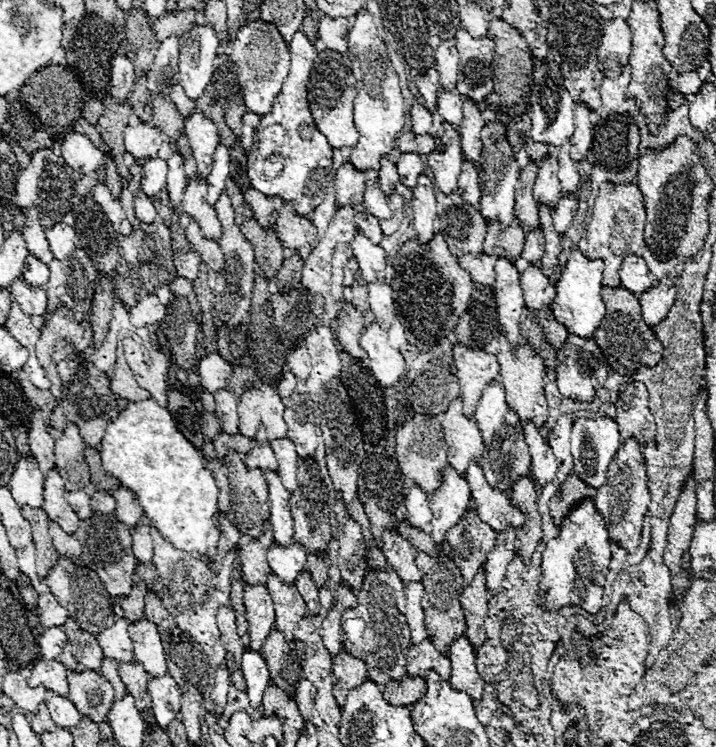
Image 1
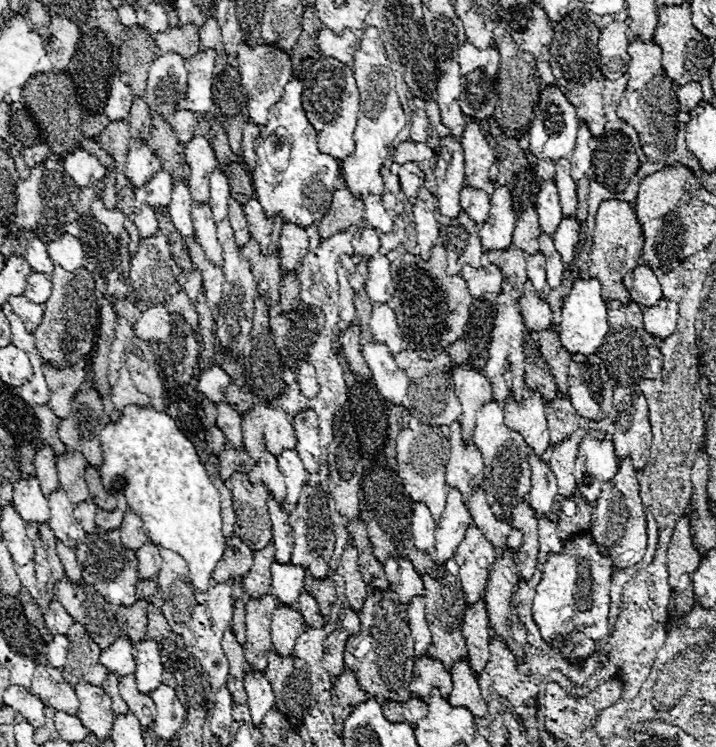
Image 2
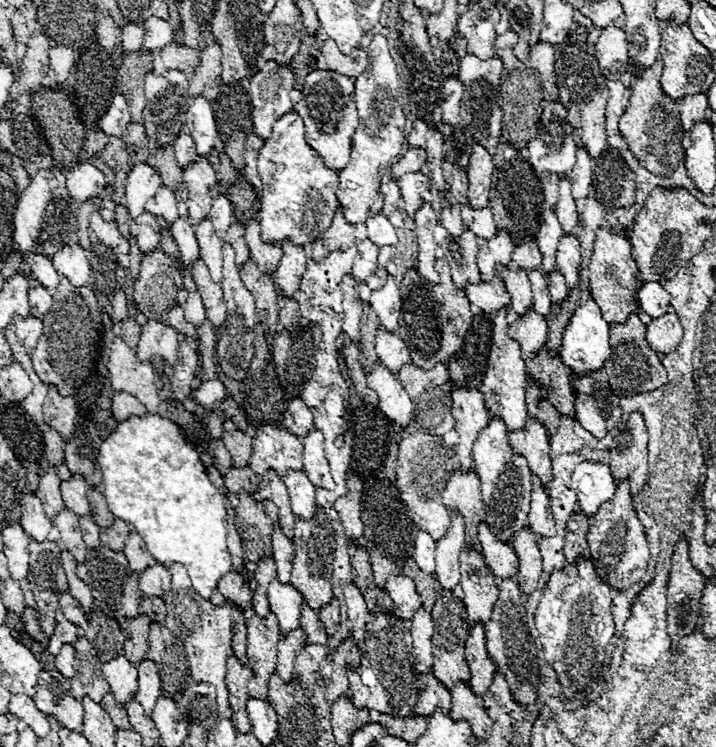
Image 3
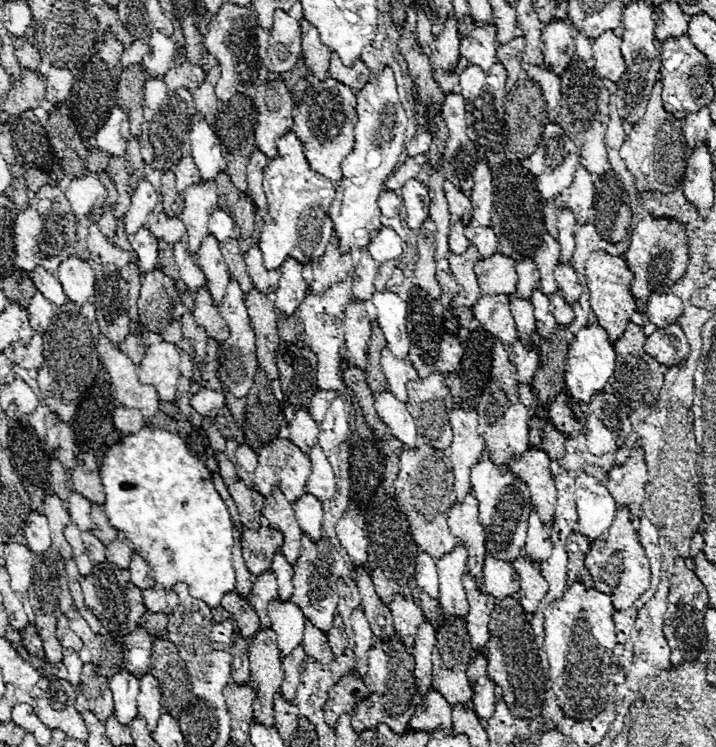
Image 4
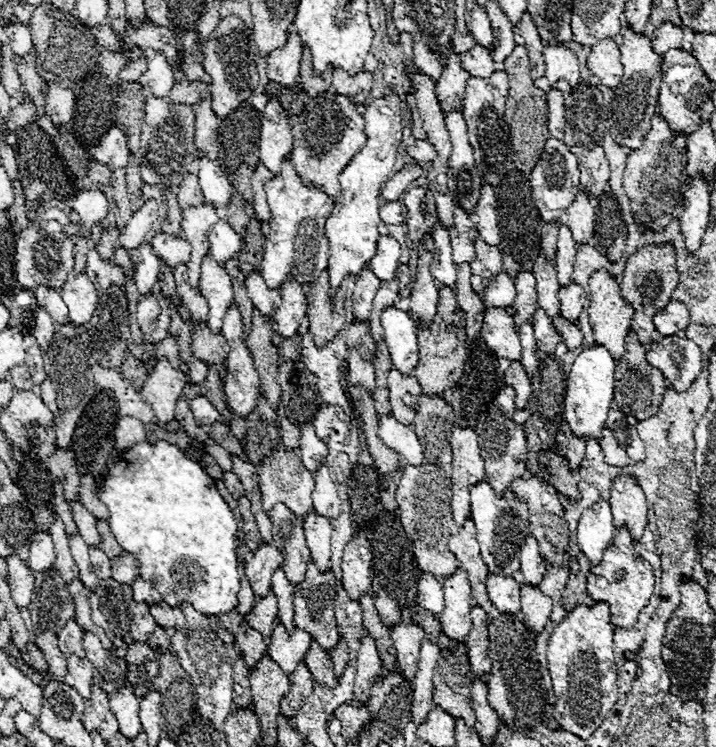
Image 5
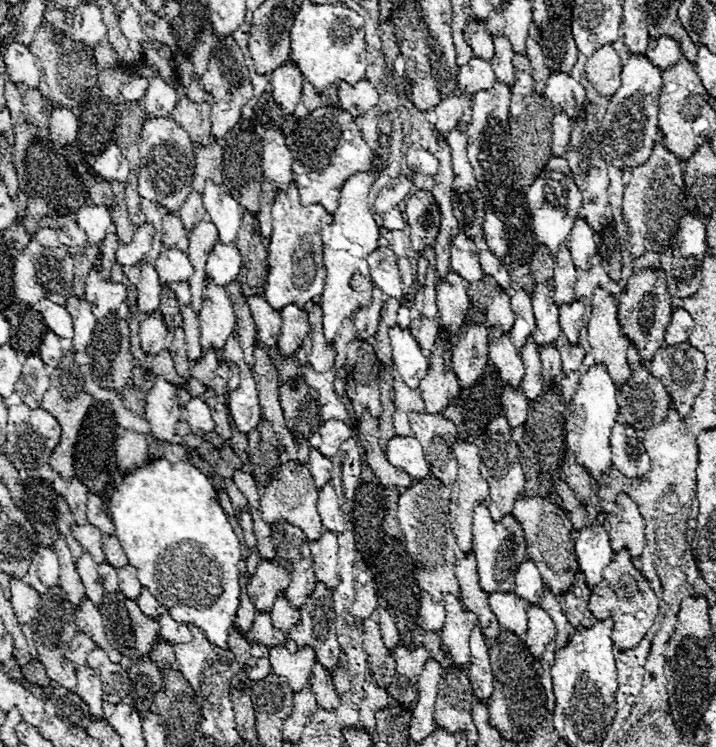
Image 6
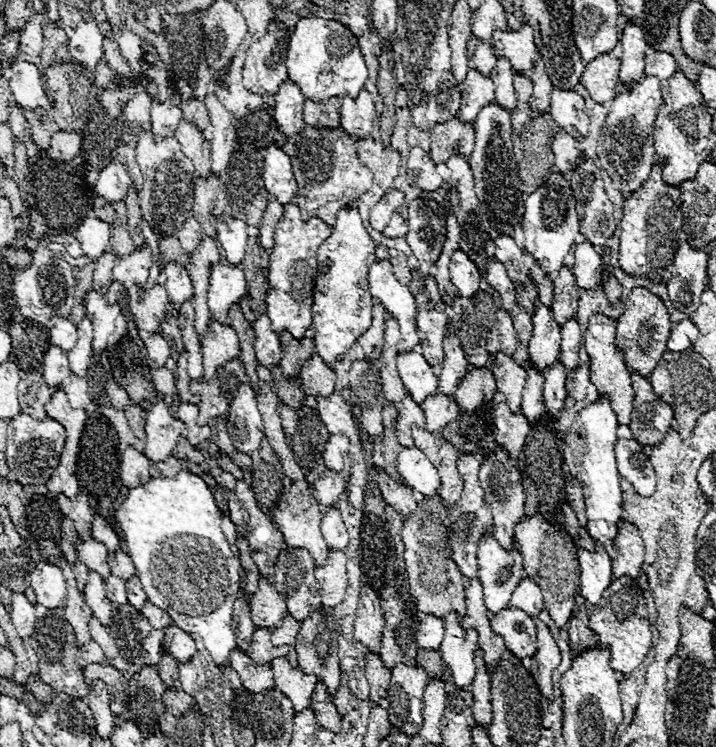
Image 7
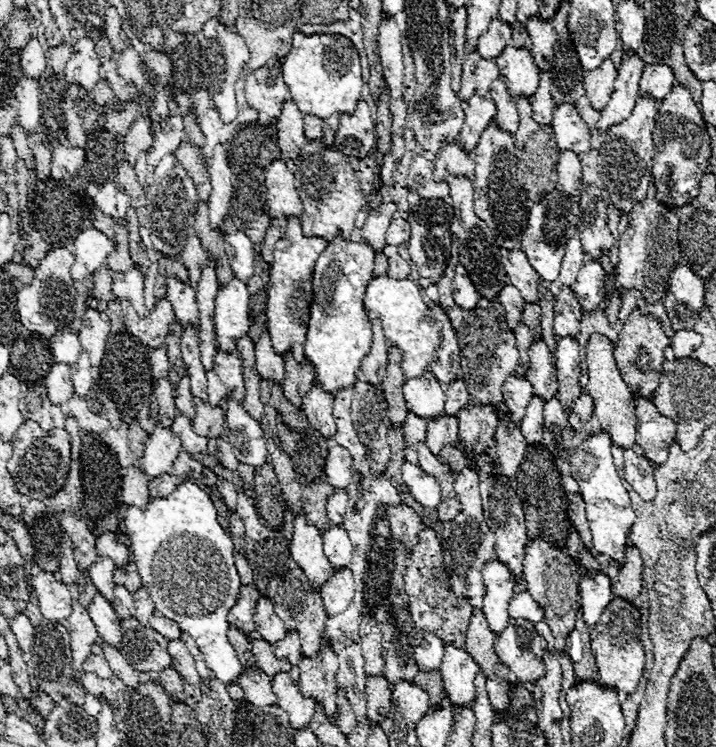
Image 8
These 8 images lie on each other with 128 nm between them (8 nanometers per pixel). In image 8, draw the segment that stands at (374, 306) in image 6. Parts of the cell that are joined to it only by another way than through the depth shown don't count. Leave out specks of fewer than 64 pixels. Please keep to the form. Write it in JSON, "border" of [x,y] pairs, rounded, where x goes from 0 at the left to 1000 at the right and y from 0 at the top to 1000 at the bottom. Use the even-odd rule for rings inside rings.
{"border":[[[528,426],[520,428],[520,461],[517,461],[517,471],[506,479],[503,487],[503,501],[506,509],[531,517],[536,503],[539,503],[539,487],[542,487],[542,466],[539,466],[539,450],[534,444],[534,434]]]}

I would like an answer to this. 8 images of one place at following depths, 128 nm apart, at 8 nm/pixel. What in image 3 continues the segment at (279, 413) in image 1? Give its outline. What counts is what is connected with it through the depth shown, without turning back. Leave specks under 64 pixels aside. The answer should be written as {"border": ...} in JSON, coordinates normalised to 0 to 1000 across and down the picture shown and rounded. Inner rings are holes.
{"border":[[[366,568],[358,576],[358,584],[352,586],[352,610],[349,610],[349,627],[366,637],[374,627],[383,627],[391,640],[397,640],[399,629],[422,629],[422,592],[408,578],[391,573],[388,568]]]}

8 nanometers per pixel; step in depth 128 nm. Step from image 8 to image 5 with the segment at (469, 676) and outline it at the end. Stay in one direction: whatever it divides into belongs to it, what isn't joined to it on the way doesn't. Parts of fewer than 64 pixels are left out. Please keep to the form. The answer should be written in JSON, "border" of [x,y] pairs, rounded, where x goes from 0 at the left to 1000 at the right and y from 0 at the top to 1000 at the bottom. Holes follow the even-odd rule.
{"border":[[[637,760],[637,766],[626,774],[620,774],[620,817],[615,822],[617,846],[628,857],[651,859],[659,830],[656,830],[656,782],[651,774],[648,760]]]}

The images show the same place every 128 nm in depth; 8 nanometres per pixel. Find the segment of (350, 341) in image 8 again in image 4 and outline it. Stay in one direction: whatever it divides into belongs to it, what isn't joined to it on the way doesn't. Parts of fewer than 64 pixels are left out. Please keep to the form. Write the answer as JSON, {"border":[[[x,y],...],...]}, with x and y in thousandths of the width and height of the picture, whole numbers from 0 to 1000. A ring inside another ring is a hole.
{"border":[[[536,88],[528,102],[520,102],[511,115],[497,123],[497,134],[497,190],[494,201],[478,217],[478,241],[469,249],[469,265],[461,278],[461,292],[469,313],[475,316],[478,337],[492,335],[494,329],[514,329],[517,311],[534,303],[528,260],[545,233],[556,225],[559,206],[564,201],[564,177],[570,169],[567,150],[556,131],[550,96],[542,88]]]}

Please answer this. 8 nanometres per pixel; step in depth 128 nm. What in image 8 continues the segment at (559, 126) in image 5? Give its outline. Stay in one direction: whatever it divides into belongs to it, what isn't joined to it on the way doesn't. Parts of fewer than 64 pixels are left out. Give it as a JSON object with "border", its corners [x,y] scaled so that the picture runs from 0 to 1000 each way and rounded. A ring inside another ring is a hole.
{"border":[[[796,201],[782,203],[777,230],[779,230],[779,252],[785,257],[791,257],[793,262],[799,262],[802,254],[807,254],[813,249],[810,212],[804,209],[804,203],[796,203]]]}

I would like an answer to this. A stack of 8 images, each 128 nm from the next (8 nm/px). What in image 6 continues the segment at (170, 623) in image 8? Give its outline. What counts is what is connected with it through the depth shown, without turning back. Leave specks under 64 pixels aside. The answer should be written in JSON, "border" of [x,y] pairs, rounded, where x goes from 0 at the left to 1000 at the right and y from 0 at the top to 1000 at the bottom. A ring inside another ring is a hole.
{"border":[[[198,784],[198,793],[196,793],[196,798],[193,798],[190,806],[196,809],[196,817],[198,817],[204,825],[221,827],[223,822],[232,819],[232,814],[226,814],[226,809],[221,809],[221,803],[218,803],[218,801],[209,795],[209,790],[201,787],[201,784]]]}

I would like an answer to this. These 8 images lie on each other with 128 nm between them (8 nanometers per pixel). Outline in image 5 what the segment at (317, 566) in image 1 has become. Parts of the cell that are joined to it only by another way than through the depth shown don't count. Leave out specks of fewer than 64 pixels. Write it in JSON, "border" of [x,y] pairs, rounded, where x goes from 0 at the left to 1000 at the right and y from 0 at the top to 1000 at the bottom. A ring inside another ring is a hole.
{"border":[[[475,854],[469,867],[461,870],[461,881],[466,884],[466,902],[475,905],[480,892],[483,892],[483,886],[486,886],[486,873],[483,873],[483,857],[480,854]]]}

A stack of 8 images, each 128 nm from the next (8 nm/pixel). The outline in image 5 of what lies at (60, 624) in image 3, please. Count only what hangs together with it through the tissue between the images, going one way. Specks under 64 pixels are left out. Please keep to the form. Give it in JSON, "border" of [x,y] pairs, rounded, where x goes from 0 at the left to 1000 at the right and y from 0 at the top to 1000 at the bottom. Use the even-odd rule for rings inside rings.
{"border":[[[95,830],[87,838],[87,843],[81,846],[81,865],[87,867],[89,876],[117,878],[117,867],[115,867],[115,841],[103,830]]]}

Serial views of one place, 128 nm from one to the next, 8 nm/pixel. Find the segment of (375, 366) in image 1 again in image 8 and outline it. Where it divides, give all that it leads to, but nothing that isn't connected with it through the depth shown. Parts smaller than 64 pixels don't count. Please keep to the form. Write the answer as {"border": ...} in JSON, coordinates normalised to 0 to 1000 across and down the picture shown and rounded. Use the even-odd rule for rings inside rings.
{"border":[[[564,616],[561,640],[573,656],[573,661],[595,680],[612,680],[615,675],[615,648],[606,637],[595,635],[584,621]]]}

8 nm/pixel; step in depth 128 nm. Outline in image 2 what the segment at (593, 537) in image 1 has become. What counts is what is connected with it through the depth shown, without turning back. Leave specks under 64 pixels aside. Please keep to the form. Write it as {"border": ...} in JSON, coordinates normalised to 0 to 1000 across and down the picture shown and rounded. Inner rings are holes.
{"border":[[[824,712],[804,715],[788,726],[782,742],[768,742],[760,755],[757,776],[749,784],[743,825],[751,835],[760,857],[768,857],[771,849],[802,846],[799,859],[788,867],[788,876],[796,884],[816,884],[830,873],[830,859],[849,851],[849,817],[852,817],[852,771],[858,755],[852,744],[841,744],[830,728]]]}

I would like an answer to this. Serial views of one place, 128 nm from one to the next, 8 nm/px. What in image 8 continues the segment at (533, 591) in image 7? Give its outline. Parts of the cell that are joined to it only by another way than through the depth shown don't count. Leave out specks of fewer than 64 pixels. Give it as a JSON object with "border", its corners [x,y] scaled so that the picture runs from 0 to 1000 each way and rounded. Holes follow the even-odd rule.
{"border":[[[723,793],[715,798],[712,811],[709,811],[709,822],[715,827],[732,827],[740,833],[754,833],[760,830],[760,817],[757,811],[740,798],[740,793]]]}

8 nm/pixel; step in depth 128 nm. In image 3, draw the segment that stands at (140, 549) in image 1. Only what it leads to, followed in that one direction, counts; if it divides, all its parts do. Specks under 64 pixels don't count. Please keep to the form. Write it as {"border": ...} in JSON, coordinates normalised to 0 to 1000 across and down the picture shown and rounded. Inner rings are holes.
{"border":[[[212,755],[196,768],[196,790],[201,798],[226,798],[237,790],[237,766],[226,755]]]}

